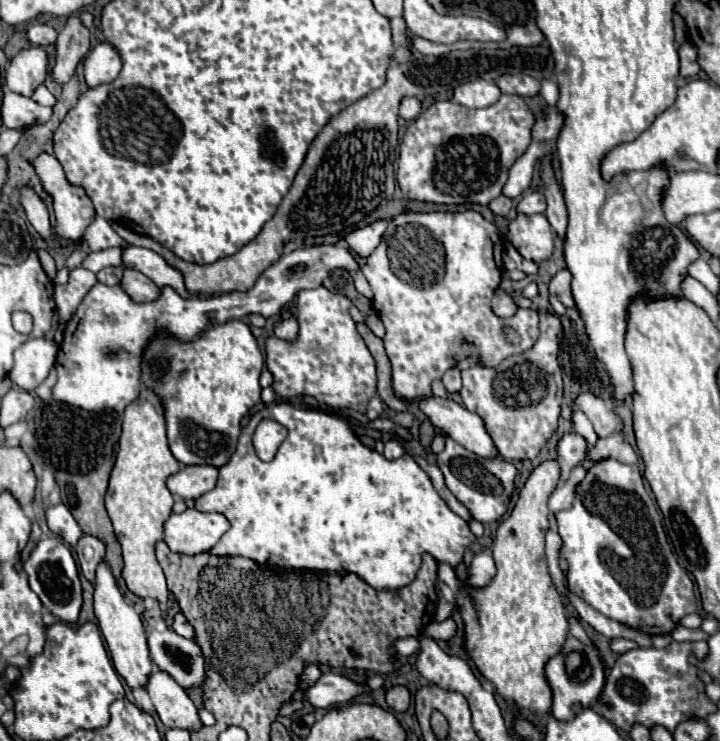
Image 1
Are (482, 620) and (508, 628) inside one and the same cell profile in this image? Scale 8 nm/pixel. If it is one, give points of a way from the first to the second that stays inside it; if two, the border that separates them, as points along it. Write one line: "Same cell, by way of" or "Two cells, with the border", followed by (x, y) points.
Same cell, by way of (493, 622)

